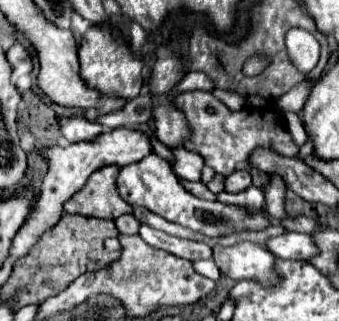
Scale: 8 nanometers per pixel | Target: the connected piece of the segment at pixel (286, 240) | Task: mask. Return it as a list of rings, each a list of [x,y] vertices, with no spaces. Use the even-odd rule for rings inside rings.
[[[287,232],[283,236],[269,238],[267,248],[281,260],[311,260],[319,254],[319,248],[313,238],[309,234],[299,232]]]

